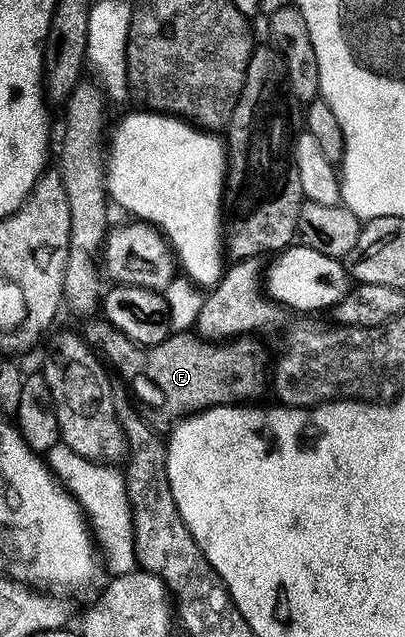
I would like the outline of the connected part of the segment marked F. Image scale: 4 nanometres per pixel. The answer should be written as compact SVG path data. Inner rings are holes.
M102 317L93 321L86 321L80 327L80 334L87 343L93 345L109 362L114 362L113 370L126 375L130 387L134 390L133 398L143 408L151 407L162 415L167 415L170 421L185 419L187 415L194 415L197 411L207 411L210 407L223 405L242 405L247 401L254 401L262 390L268 387L268 363L266 367L266 351L257 343L254 337L235 337L229 341L211 341L199 337L194 333L171 333L159 344L142 346L130 340L113 324Z

